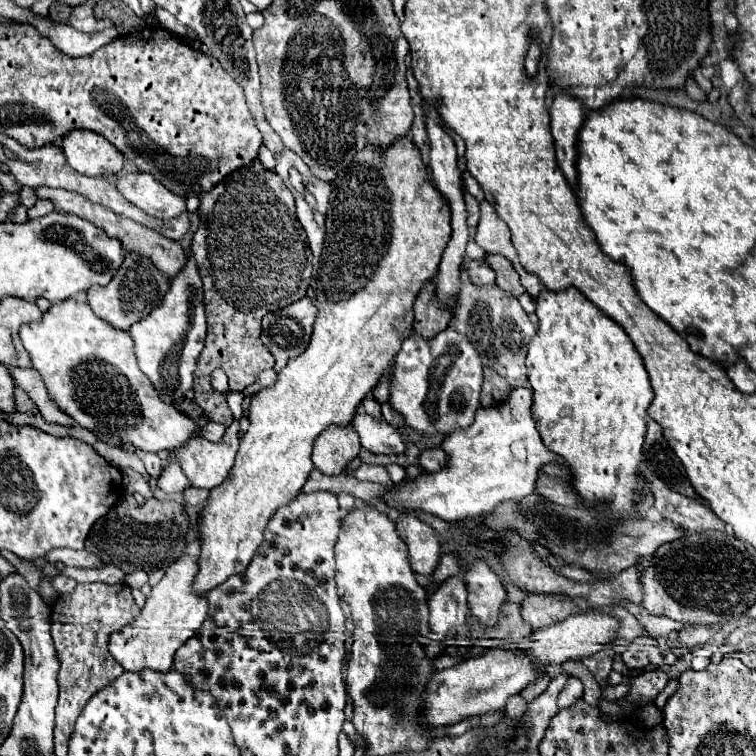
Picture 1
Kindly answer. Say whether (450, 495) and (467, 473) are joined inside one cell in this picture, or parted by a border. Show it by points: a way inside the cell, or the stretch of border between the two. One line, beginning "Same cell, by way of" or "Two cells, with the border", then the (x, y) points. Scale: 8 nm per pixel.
Same cell, by way of (462, 487)

